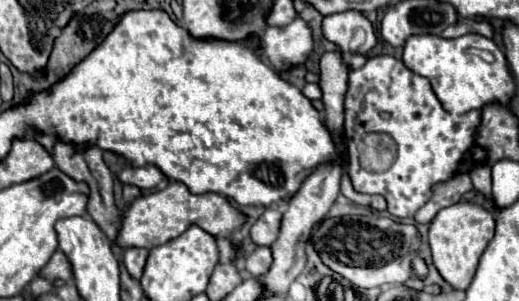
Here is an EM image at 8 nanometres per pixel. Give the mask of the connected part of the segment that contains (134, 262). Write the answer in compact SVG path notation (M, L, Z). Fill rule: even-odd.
M129 247L125 249L123 253L123 261L125 261L125 267L129 271L129 275L133 279L139 279L141 273L143 273L143 265L147 261L147 249L139 249L139 247Z

